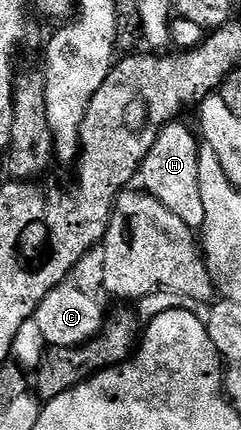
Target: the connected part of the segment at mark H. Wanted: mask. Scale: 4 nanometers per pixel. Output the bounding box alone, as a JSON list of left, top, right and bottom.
[138,121,206,229]

